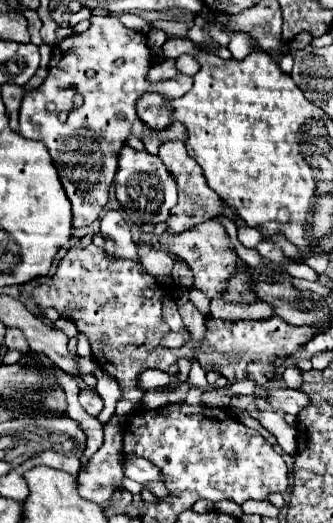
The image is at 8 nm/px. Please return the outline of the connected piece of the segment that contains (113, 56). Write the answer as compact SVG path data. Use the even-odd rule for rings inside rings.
M92 16L90 18L90 28L86 32L74 34L74 36L70 36L70 38L66 38L66 40L62 40L54 46L50 64L66 64L66 66L64 68L52 66L46 80L42 82L42 86L24 94L22 108L20 108L20 134L24 138L44 142L48 146L50 154L60 154L60 142L68 142L68 140L62 140L62 136L64 136L62 132L64 132L64 126L68 126L68 118L72 118L74 128L80 136L90 138L92 142L94 140L98 142L100 152L104 152L104 150L106 152L120 152L120 148L126 144L128 136L138 136L138 138L156 136L160 142L164 142L164 140L186 140L186 128L180 122L172 122L172 126L168 130L148 130L148 126L144 126L144 122L140 122L136 118L136 98L140 98L140 94L144 94L144 90L152 90L152 88L160 90L160 94L166 94L168 100L180 98L190 90L192 78L184 76L184 74L178 74L172 80L164 80L164 82L158 82L158 84L148 84L146 74L148 74L148 68L150 68L150 50L148 50L148 44L146 44L146 36L126 28L118 20L118 16ZM76 92L80 92L82 98L84 98L82 106L74 104ZM48 102L56 104L54 112L48 112L48 108L46 108ZM60 114L62 116L70 114L70 116L66 118L66 122L60 122Z

